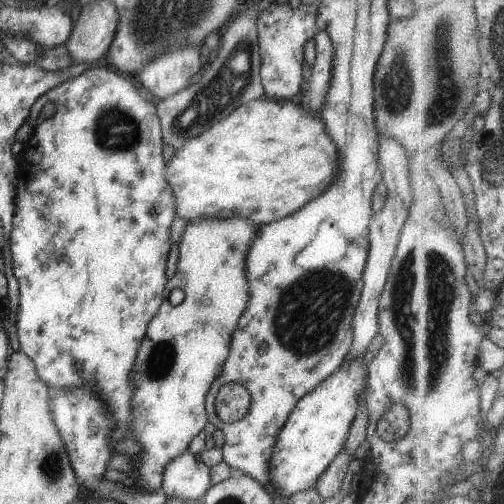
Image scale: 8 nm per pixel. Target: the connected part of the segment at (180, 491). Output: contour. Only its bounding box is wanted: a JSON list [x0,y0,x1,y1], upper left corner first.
[159,448,210,502]

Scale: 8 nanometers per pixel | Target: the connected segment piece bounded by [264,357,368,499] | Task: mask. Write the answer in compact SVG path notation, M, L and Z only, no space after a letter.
M361 357L353 358L335 368L327 378L319 380L311 392L297 401L271 448L267 485L264 484L267 491L269 487L273 490L271 495L287 499L303 488L314 486L319 474L344 446L355 410L359 408L359 396L366 387L367 373Z

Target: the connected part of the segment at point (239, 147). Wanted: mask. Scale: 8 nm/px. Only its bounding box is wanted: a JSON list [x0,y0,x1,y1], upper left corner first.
[164,96,337,224]

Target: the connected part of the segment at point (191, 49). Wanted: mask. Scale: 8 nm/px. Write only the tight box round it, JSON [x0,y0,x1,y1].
[134,46,201,100]

